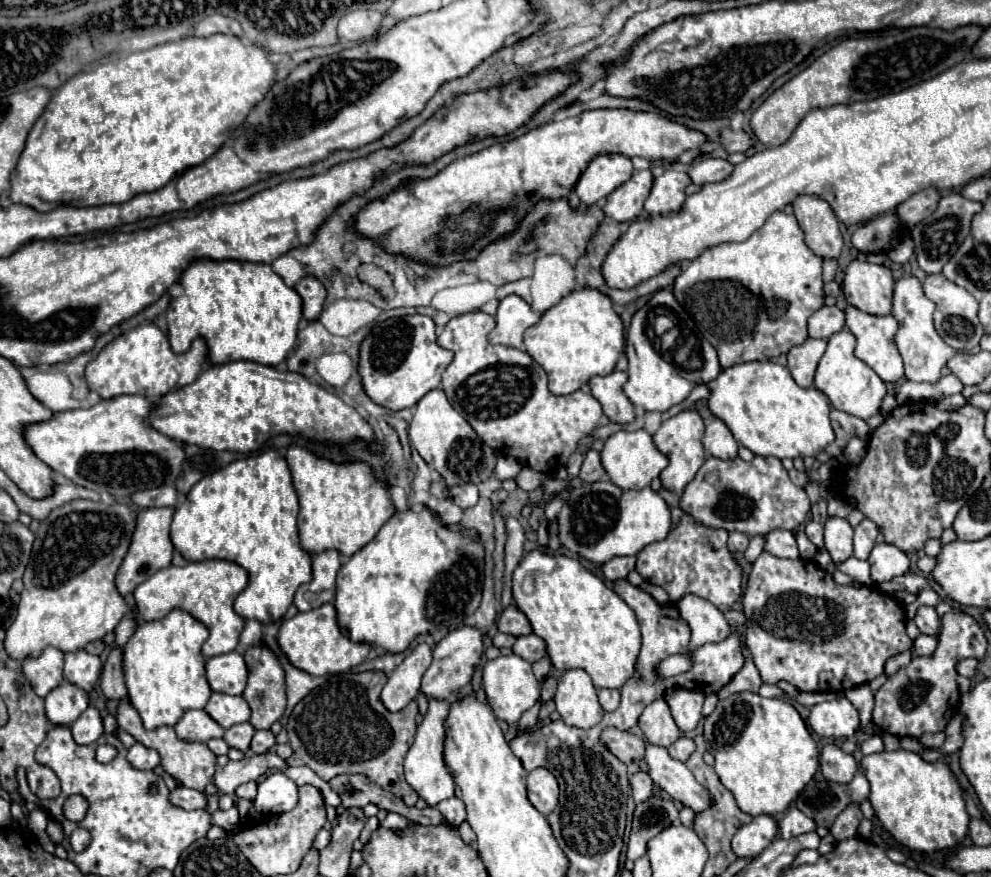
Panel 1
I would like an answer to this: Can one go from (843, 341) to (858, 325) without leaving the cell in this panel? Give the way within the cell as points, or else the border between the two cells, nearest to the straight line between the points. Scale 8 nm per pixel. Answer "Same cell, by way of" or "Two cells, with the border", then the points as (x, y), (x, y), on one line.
Two cells, with the border (846, 330), (851, 331), (856, 337), (855, 357), (871, 367), (889, 386)

